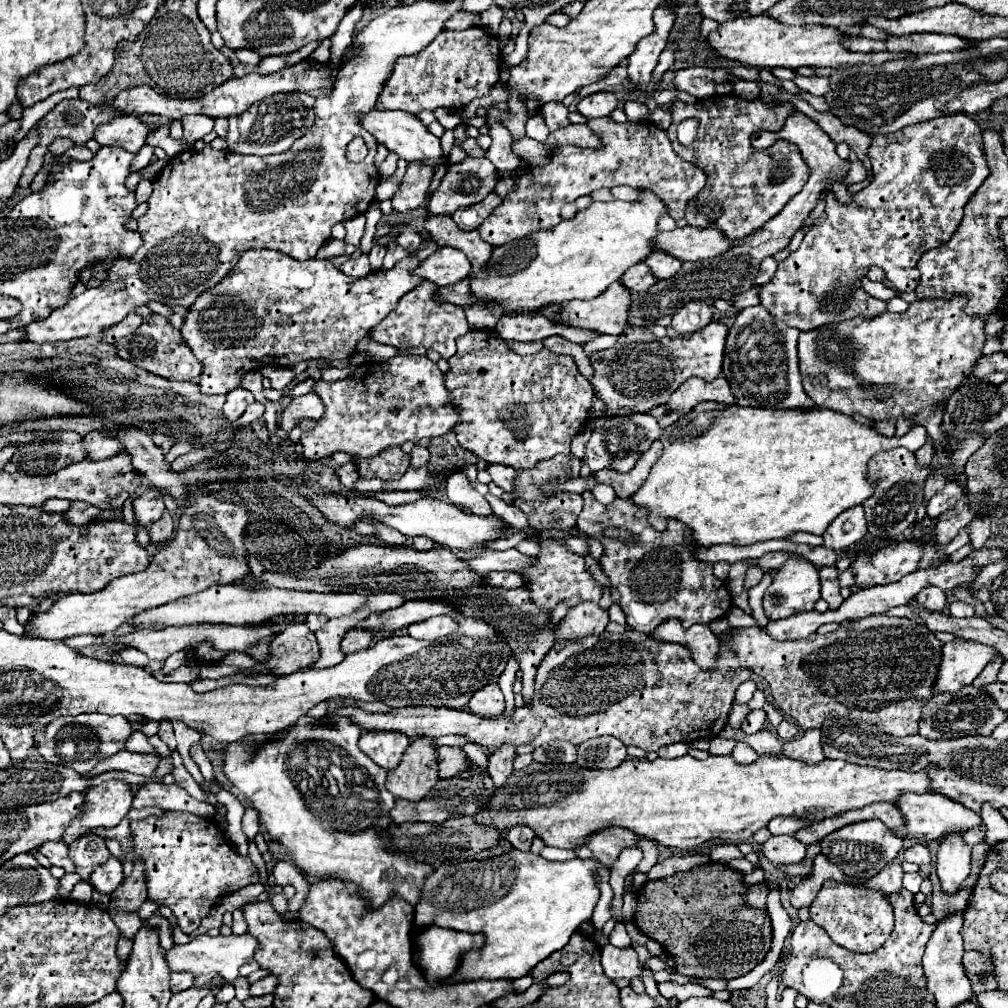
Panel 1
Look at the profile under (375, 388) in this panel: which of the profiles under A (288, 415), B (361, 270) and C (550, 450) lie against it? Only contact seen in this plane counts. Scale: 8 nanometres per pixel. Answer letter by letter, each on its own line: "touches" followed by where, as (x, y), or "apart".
A: touches (322, 404)
B: apart
C: touches (453, 401)

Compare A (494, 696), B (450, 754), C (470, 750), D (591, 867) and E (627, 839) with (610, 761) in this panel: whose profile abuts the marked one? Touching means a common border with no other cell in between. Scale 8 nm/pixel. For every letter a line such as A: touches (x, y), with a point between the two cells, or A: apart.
A: apart
B: apart
C: apart
D: apart
E: apart

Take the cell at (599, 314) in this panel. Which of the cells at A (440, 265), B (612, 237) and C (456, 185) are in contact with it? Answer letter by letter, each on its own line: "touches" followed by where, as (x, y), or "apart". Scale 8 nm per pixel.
A: apart
B: touches (593, 296)
C: apart

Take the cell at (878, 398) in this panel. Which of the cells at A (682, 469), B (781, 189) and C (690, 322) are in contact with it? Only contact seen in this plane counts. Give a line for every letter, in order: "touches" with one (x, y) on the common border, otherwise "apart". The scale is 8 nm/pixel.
A: touches (833, 409)
B: apart
C: apart

